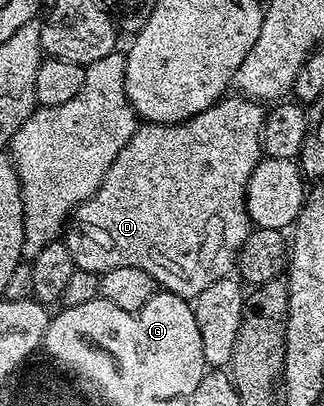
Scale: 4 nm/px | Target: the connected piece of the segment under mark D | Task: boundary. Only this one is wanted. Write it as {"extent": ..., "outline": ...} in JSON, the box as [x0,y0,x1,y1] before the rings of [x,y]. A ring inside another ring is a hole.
{"extent":[66,93,266,301],"outline":[[[232,93],[221,98],[219,103],[206,108],[205,111],[198,113],[192,119],[187,119],[185,123],[145,122],[143,125],[137,126],[130,141],[126,141],[122,153],[118,153],[118,157],[114,157],[114,165],[110,165],[110,169],[106,169],[106,177],[102,177],[102,185],[98,185],[96,192],[85,203],[80,204],[70,216],[70,222],[66,227],[66,244],[73,255],[75,266],[82,271],[97,273],[123,267],[142,269],[142,273],[150,273],[153,281],[163,290],[181,295],[182,298],[189,301],[195,300],[196,295],[202,293],[202,289],[214,285],[214,281],[225,278],[237,266],[237,255],[250,232],[248,182],[262,158],[261,135],[266,116],[265,108],[260,107],[263,106],[257,100],[247,98],[239,93]]]}

